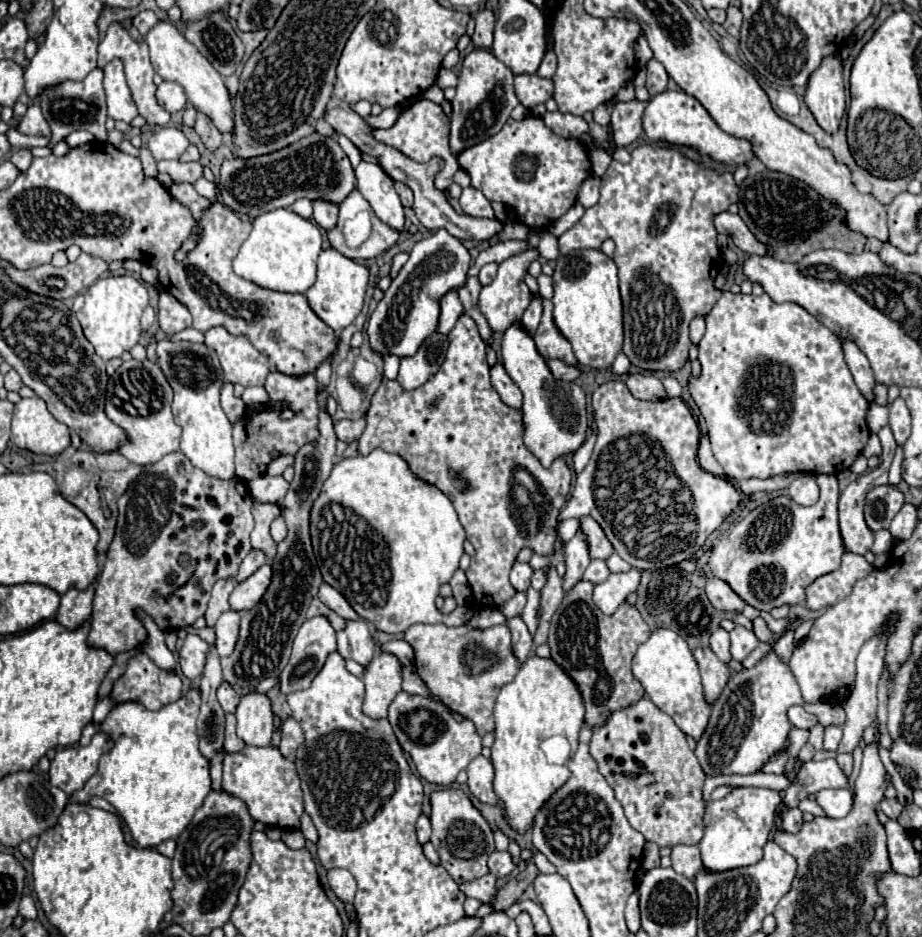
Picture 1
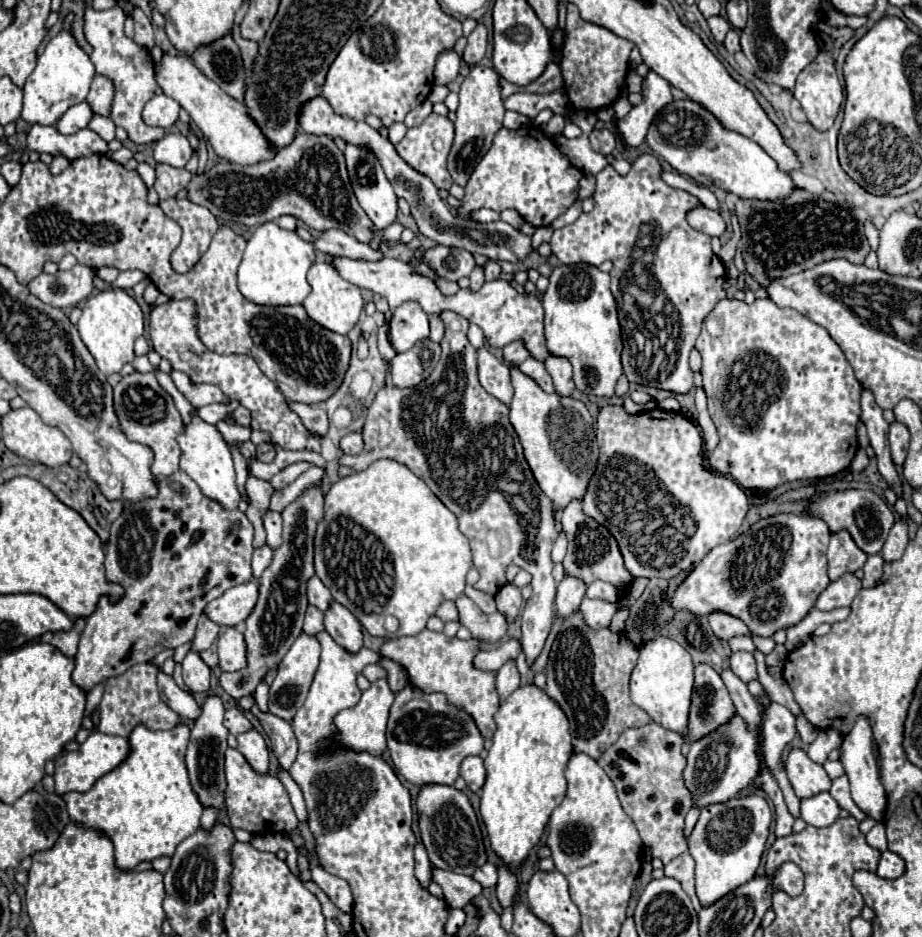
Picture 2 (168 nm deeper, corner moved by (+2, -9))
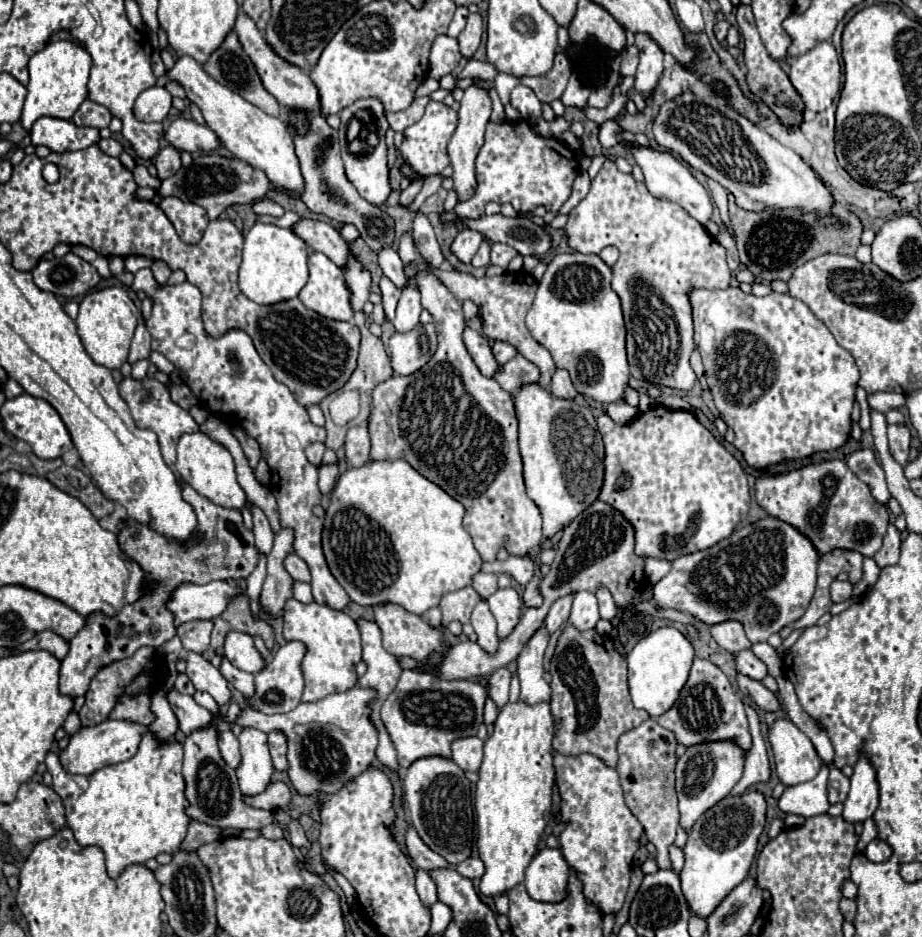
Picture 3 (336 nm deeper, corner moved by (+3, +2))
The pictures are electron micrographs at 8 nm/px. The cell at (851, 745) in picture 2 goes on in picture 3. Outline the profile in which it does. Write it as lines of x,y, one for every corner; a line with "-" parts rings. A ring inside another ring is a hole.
865,756
859,758
859,762
853,766
853,778
851,778
851,792
847,800
843,802
843,820
849,824
865,822
873,816
877,804
879,804
879,786
873,766
867,762

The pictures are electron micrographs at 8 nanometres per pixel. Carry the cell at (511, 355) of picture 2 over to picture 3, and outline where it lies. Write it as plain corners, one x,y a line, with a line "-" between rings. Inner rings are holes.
493,342
491,352
493,352
493,356
495,356
495,360
497,360
499,364
505,364
507,360
511,360
511,358
517,354
515,348
509,346
509,344
505,344
505,342

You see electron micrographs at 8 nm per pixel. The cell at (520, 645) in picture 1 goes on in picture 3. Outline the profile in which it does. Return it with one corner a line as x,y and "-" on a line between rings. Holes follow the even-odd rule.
507,668
495,670
487,680
489,698
495,702
497,708
503,708
503,704
509,702
509,682
511,682
511,672

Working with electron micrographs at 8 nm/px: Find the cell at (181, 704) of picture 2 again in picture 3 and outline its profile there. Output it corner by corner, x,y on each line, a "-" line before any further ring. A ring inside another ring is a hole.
171,690
167,694
167,698
169,698
169,704
171,704
177,720
179,720
179,728
183,730
185,736
195,732
195,728
207,728
207,724
211,724
213,716
203,706
197,706
191,696

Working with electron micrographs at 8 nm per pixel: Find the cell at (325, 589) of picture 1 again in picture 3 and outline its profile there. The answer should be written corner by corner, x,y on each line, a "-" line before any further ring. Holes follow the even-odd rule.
289,554
283,562
285,570
291,574
293,580
301,580
301,582
309,582
311,580
311,574
309,574
309,568
307,564
297,556
297,554

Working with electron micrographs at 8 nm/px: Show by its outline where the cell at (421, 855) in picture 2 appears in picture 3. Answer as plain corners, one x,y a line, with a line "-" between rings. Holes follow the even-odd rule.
417,870
417,894
423,900
423,906
427,906
427,908
431,908
431,904
437,902
435,884
425,870

